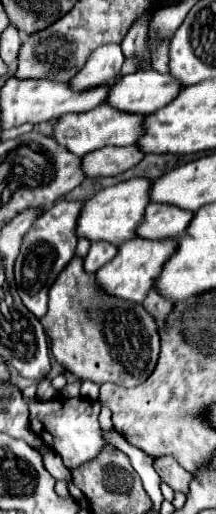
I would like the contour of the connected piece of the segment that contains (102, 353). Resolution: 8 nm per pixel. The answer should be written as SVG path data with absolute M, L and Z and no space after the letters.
M73 257L71 263L61 271L59 279L49 289L49 311L43 319L39 319L45 327L45 333L51 337L53 357L77 379L87 379L97 385L103 385L107 381L121 387L135 387L145 383L147 377L153 373L159 355L159 333L153 317L137 303L109 297L103 291L99 293L95 285L95 275L85 273L81 263L83 259Z

